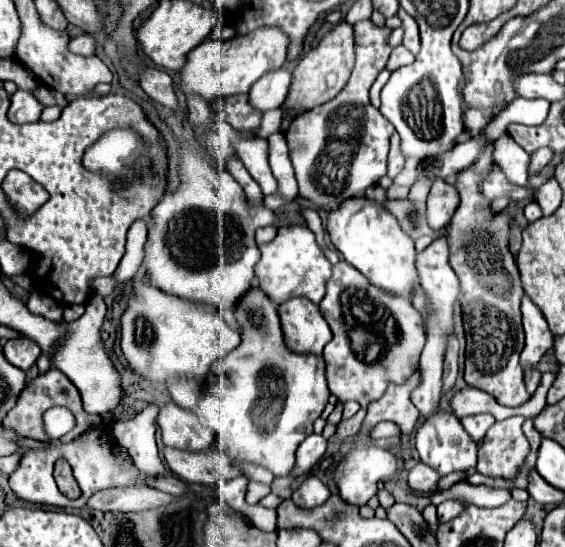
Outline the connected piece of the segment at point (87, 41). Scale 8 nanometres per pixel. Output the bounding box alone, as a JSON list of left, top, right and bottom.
[69,35,95,57]

